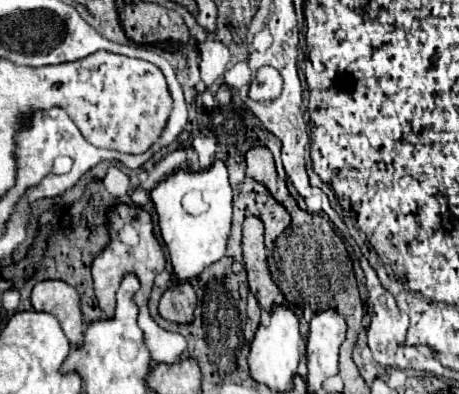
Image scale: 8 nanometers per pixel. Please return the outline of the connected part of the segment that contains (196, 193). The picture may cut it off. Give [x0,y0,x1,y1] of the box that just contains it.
[152,160,232,280]

